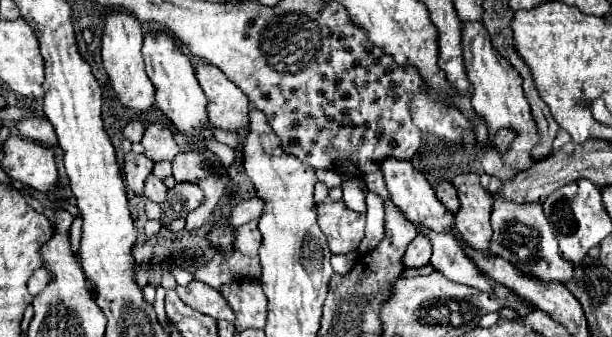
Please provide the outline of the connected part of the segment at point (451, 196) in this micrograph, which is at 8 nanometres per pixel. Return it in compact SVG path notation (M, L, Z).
M439 181L439 183L435 185L435 195L437 195L439 201L443 201L443 205L445 205L451 213L455 213L455 211L459 209L457 191L455 191L455 187L453 187L449 181Z

